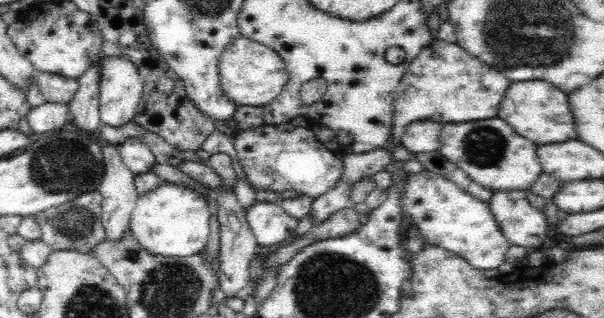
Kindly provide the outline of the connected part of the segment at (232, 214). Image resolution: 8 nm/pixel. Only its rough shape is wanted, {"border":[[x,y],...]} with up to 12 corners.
{"border":[[219,192],[216,270],[224,299],[250,283],[258,243],[236,195]]}

